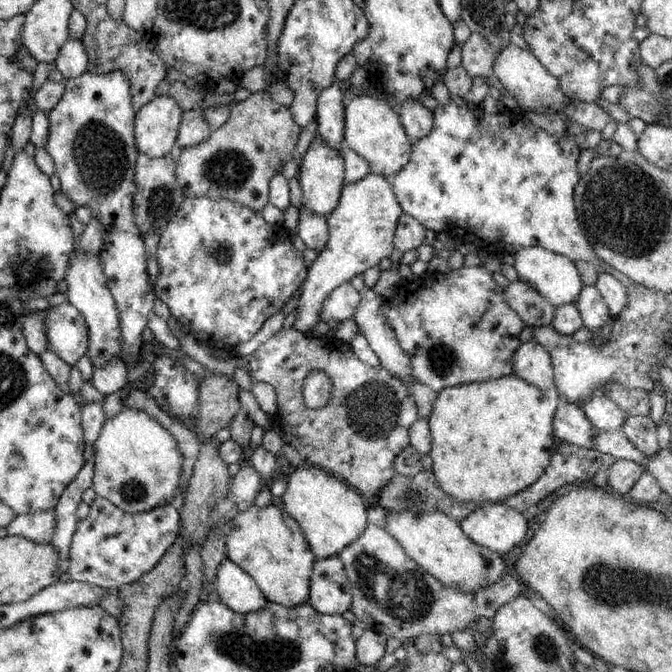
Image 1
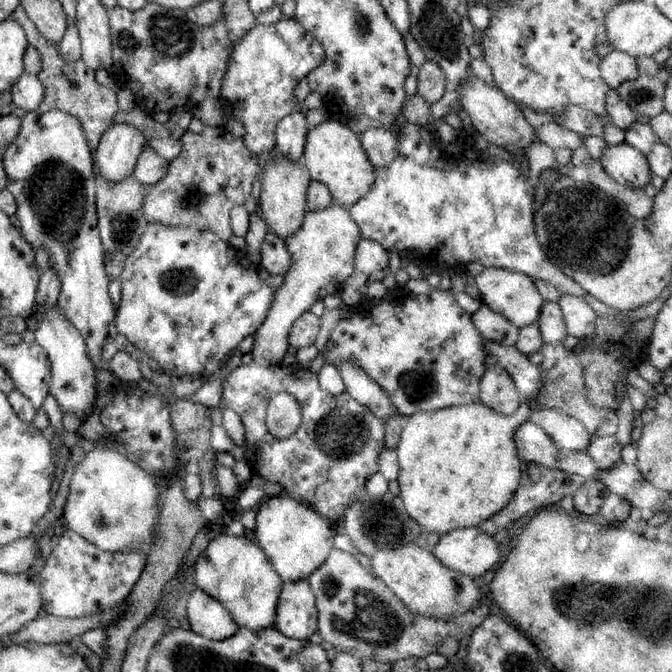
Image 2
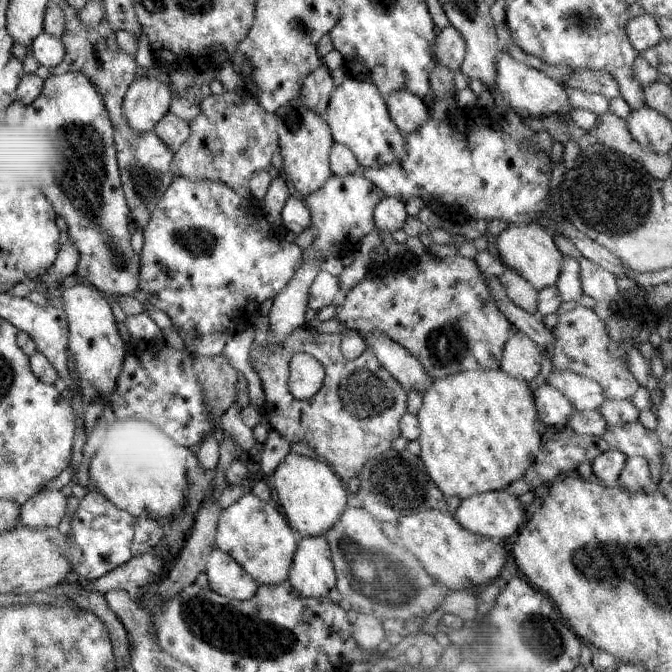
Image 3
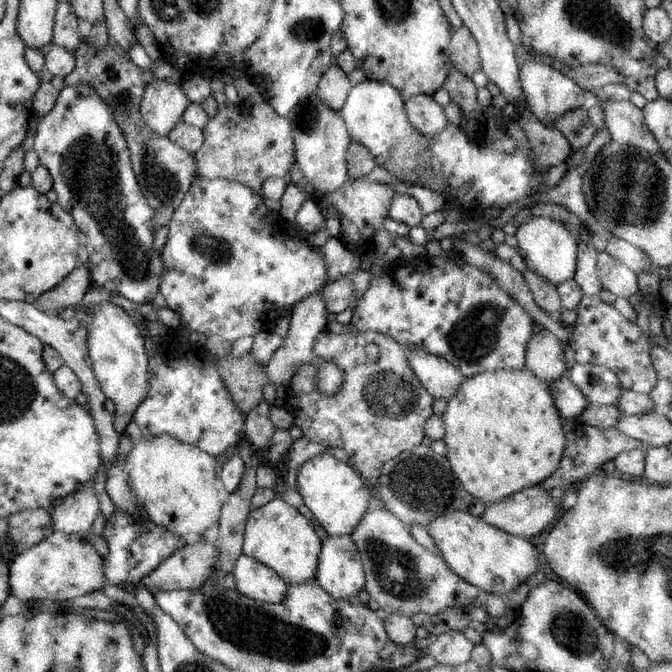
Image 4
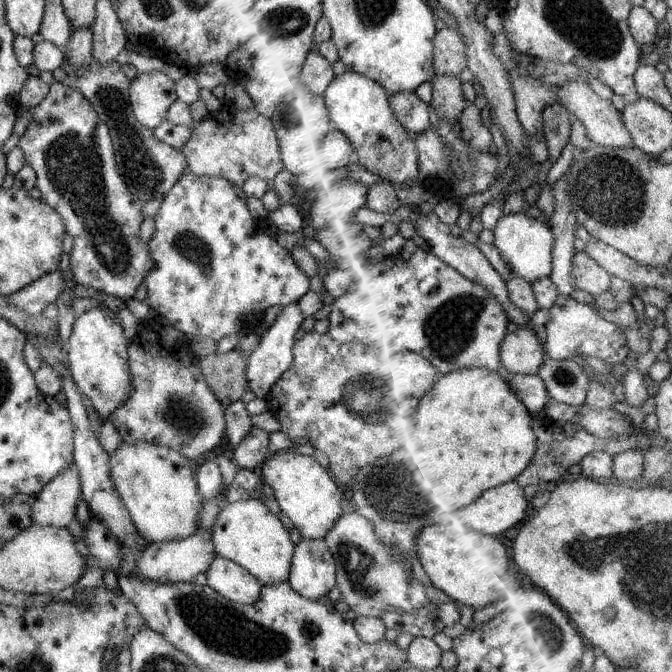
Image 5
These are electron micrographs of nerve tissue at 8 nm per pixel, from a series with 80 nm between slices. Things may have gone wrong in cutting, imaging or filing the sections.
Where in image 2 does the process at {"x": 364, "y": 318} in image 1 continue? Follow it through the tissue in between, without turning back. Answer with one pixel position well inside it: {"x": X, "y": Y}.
{"x": 358, "y": 383}

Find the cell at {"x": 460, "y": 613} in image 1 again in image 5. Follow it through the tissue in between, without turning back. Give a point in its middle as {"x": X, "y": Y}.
{"x": 371, "y": 581}

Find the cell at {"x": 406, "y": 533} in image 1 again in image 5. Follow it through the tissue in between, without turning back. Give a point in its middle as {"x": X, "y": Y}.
{"x": 469, "y": 571}

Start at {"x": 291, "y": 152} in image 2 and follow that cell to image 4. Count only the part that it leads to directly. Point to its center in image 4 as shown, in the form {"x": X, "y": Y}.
{"x": 334, "y": 87}

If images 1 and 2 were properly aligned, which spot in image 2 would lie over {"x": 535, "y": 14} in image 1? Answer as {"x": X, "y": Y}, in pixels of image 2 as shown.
{"x": 491, "y": 36}

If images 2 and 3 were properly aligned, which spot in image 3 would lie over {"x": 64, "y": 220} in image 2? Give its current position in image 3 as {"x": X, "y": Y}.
{"x": 86, "y": 181}

